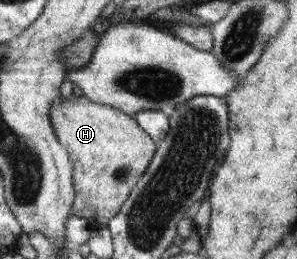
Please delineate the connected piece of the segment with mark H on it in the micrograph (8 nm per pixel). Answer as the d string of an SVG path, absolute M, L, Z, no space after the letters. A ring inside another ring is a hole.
M72 94L68 100L61 96L60 102L50 108L50 117L54 133L73 163L75 195L71 214L85 218L92 230L106 227L150 167L157 144L133 116L96 104L86 95Z

